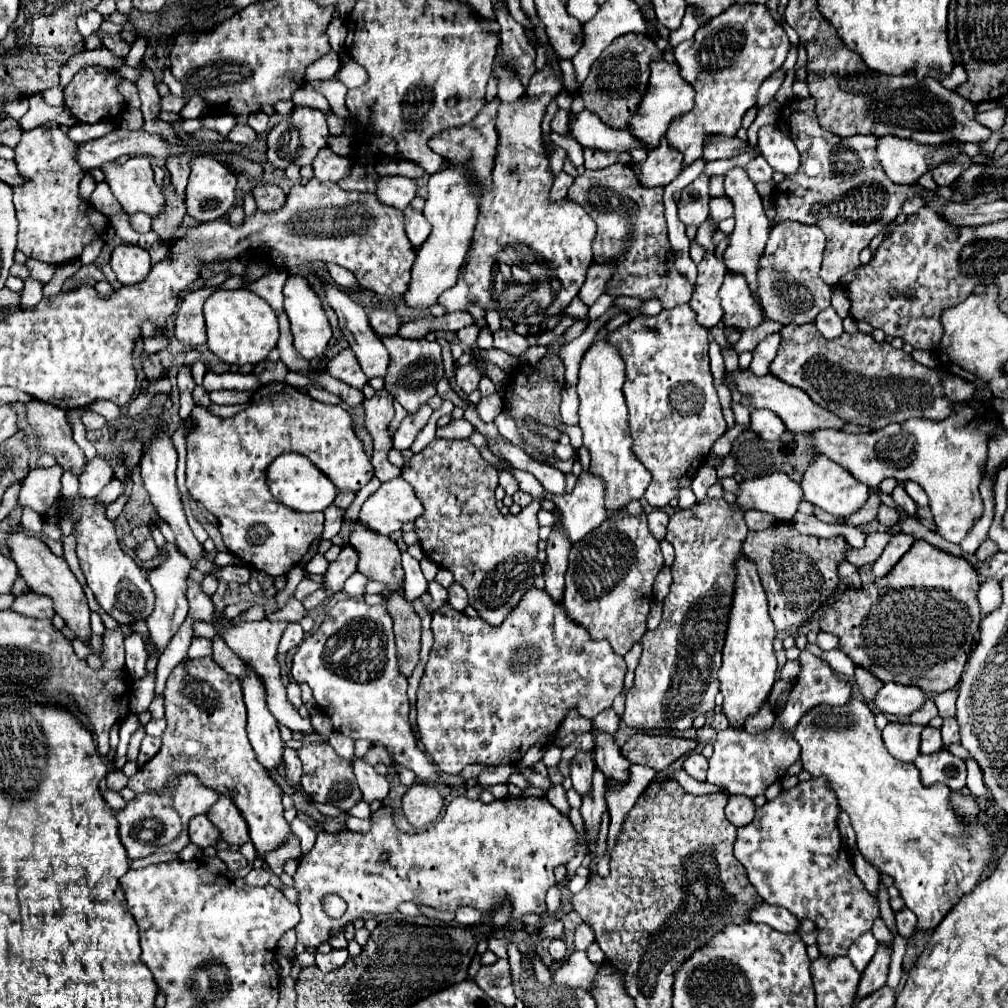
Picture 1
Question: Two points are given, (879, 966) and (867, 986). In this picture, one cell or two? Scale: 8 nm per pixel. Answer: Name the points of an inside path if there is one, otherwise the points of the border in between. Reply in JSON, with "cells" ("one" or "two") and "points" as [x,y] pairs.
{"cells":"one","points":[[870,975]]}

